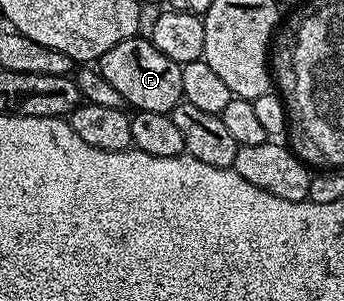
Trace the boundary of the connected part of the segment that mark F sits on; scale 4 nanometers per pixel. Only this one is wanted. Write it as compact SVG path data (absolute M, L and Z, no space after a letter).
M145 36L129 37L116 43L112 51L101 57L100 68L104 79L108 79L108 83L112 83L112 87L124 95L127 106L135 110L169 113L183 100L182 66L168 59L168 55L160 55L160 51L156 51Z

